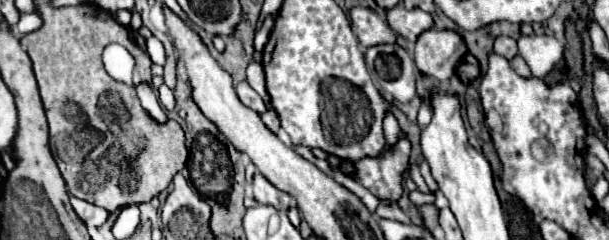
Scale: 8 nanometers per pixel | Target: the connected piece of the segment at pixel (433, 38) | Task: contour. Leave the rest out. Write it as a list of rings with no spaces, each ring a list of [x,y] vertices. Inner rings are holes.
[[[429,29],[417,39],[415,67],[419,75],[429,75],[437,81],[449,81],[465,53],[467,47],[457,33]]]

